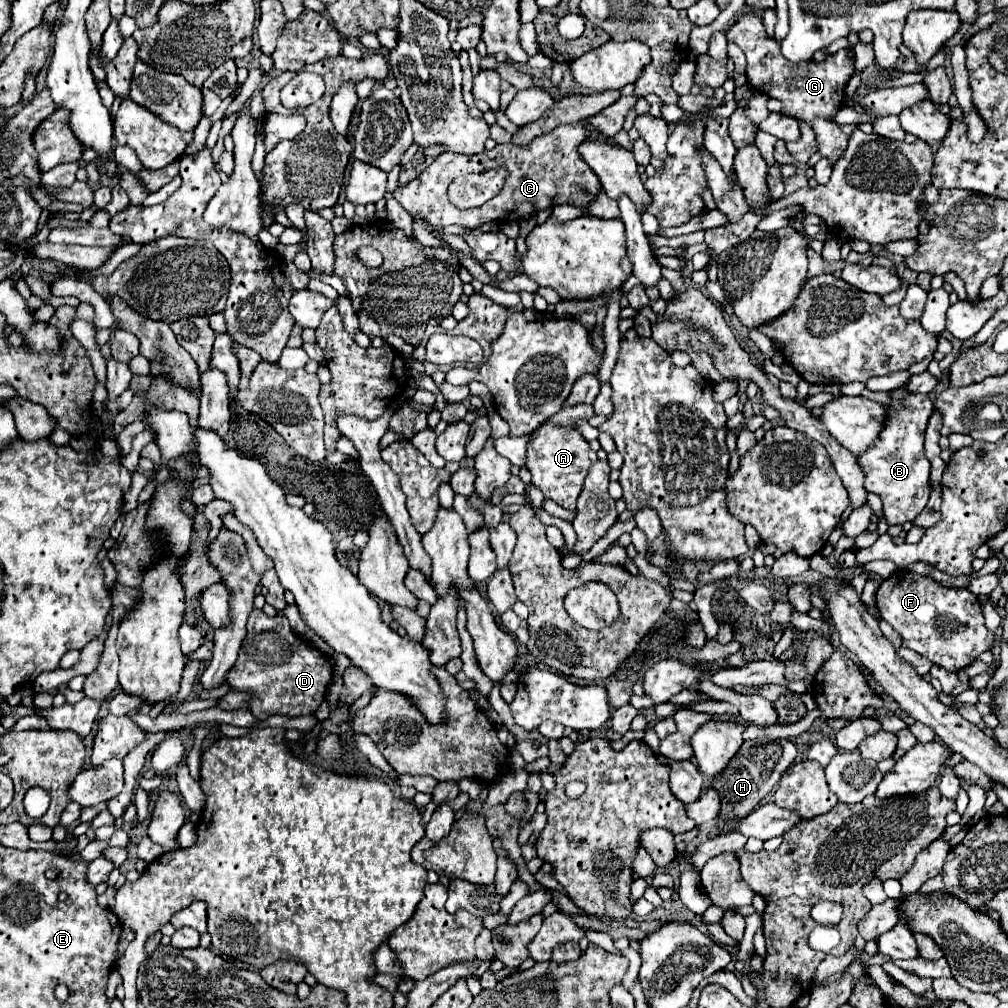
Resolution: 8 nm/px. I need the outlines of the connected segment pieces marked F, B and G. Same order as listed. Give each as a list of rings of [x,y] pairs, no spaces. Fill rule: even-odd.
[[[896,570],[876,592],[876,608],[902,638],[902,646],[926,656],[932,664],[958,672],[972,664],[978,654],[994,648],[994,634],[984,626],[980,602],[966,588],[944,588],[932,578]]]
[[[904,386],[892,390],[890,398],[892,398],[892,402],[888,404],[882,432],[878,434],[874,444],[858,458],[858,464],[866,474],[866,490],[874,492],[884,502],[884,516],[886,516],[888,524],[904,524],[904,522],[912,522],[924,510],[928,496],[930,496],[930,482],[928,482],[930,462],[924,456],[924,432],[928,426],[928,418],[932,416],[934,404],[928,394],[912,394]]]
[[[746,14],[734,26],[730,26],[726,30],[726,40],[740,46],[740,50],[746,54],[748,84],[754,90],[764,92],[770,98],[780,100],[784,114],[792,114],[794,118],[808,122],[816,132],[818,152],[828,158],[830,166],[834,166],[846,150],[848,136],[840,130],[838,124],[830,122],[828,116],[842,108],[844,88],[852,76],[852,70],[854,70],[854,60],[848,58],[848,50],[840,50],[838,54],[828,56],[820,64],[812,62],[812,60],[800,62],[800,64],[788,62],[780,54],[780,44],[774,38],[766,36],[764,26],[762,26],[762,18],[758,18],[756,14]]]

